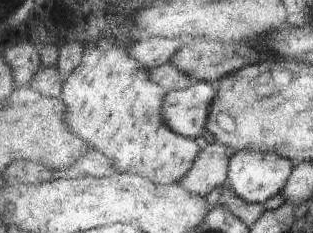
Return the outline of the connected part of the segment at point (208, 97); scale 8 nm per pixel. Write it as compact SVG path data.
M198 82L166 95L162 117L168 127L187 138L208 136L208 118L218 96L219 85Z

